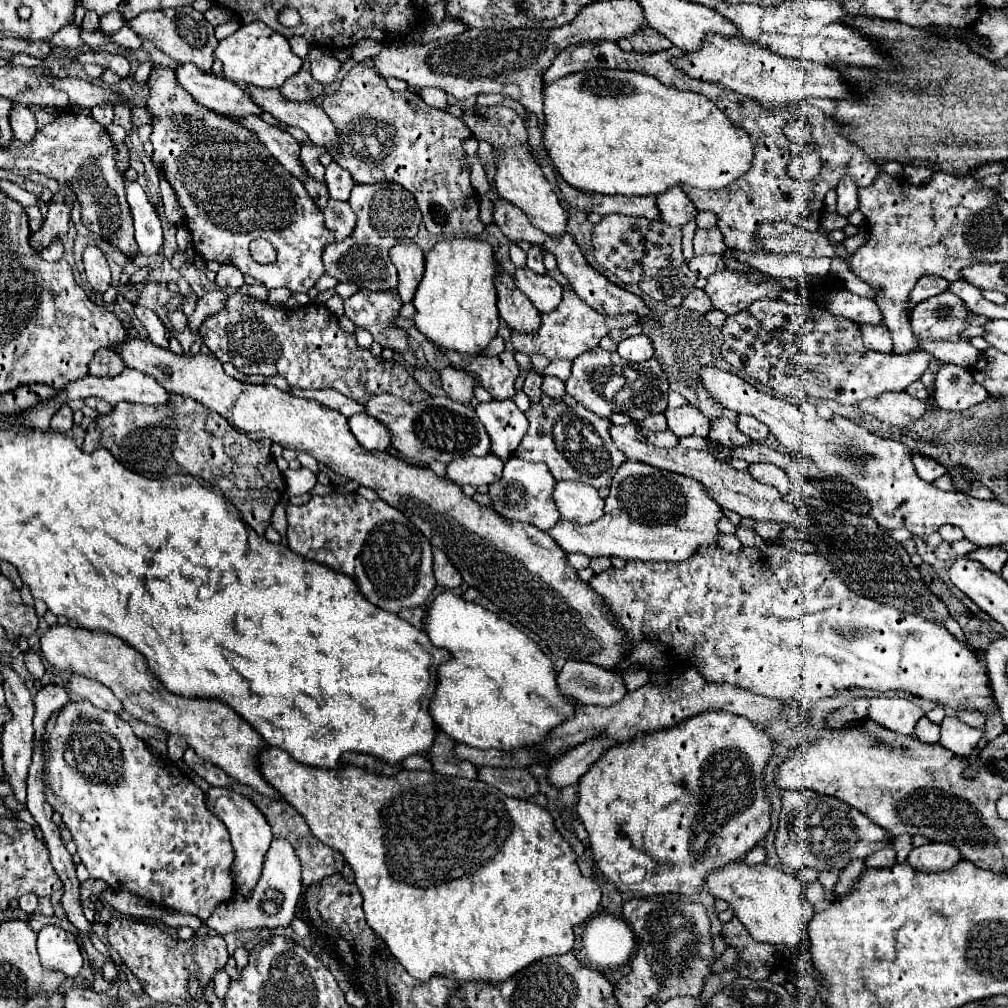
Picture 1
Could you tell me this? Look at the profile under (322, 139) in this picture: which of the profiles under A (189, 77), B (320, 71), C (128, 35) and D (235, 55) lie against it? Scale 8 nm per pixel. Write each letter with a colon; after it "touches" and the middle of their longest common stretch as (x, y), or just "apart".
A: touches (252, 99)
B: apart
C: apart
D: touches (261, 87)

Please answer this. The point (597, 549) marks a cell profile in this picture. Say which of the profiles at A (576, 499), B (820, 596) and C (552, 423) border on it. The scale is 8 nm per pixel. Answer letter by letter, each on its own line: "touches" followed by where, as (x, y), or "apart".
A: touches (590, 521)
B: touches (671, 561)
C: touches (616, 471)

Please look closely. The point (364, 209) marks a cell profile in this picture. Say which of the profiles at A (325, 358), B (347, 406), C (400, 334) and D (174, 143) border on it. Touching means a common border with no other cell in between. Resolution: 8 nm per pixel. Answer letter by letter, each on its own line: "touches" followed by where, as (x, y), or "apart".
A: apart
B: apart
C: touches (378, 289)
D: touches (321, 254)

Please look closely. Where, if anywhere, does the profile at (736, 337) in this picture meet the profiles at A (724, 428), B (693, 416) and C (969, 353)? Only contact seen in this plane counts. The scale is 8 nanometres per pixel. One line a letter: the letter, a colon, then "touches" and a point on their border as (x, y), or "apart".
A: apart
B: apart
C: touches (929, 352)

